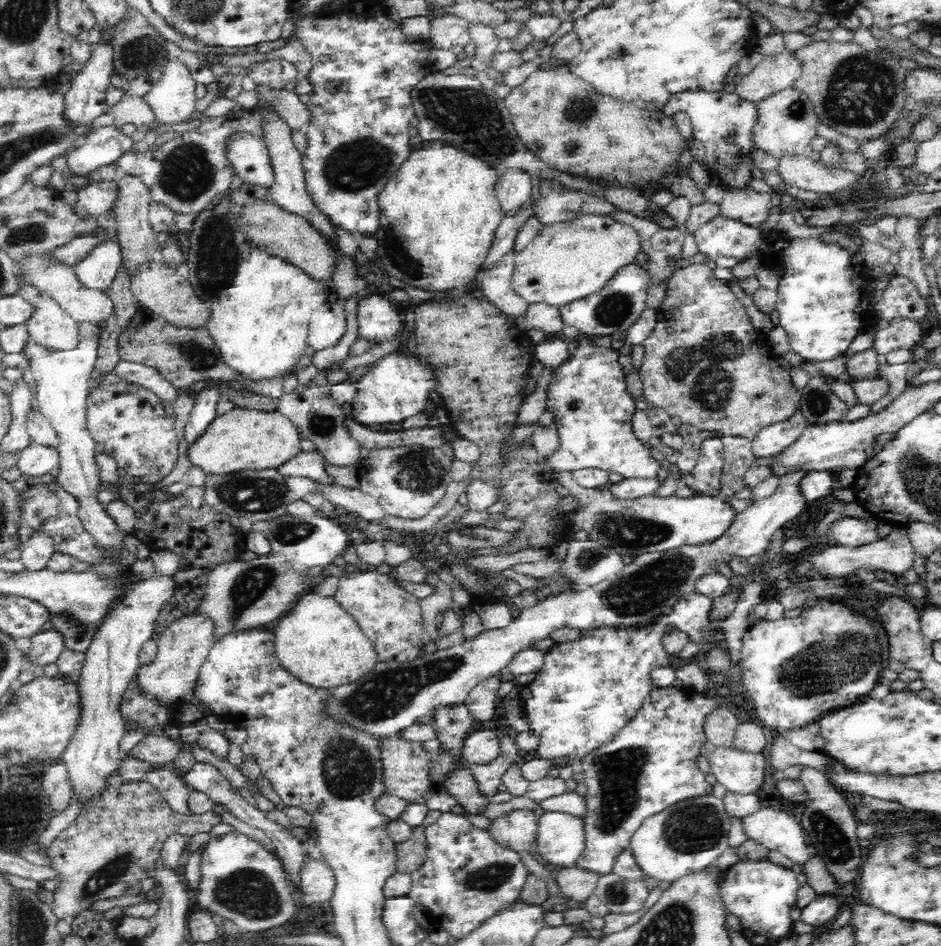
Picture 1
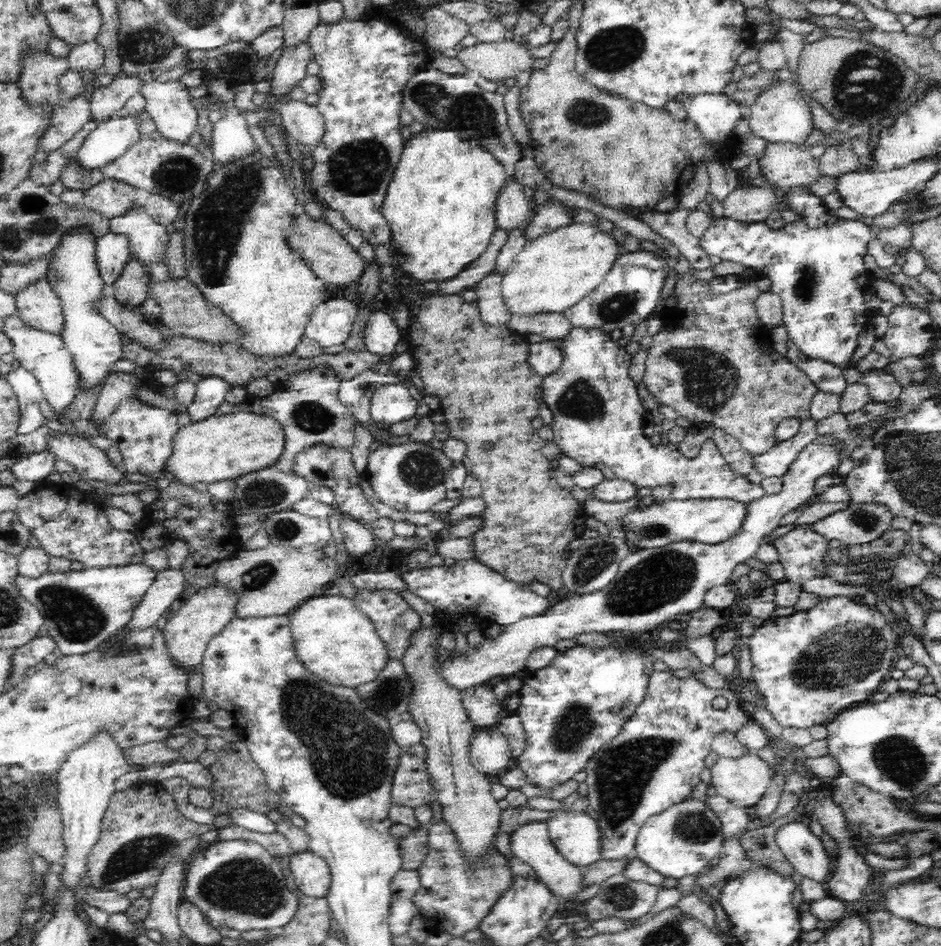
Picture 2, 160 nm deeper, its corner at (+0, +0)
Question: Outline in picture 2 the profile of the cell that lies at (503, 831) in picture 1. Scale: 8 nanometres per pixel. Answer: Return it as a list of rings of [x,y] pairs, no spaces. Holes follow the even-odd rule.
[[[530,821],[530,823],[518,826],[509,834],[510,852],[520,861],[526,862],[531,868],[536,869],[542,884],[559,899],[574,901],[582,889],[582,870],[564,860],[547,834],[545,821]]]

